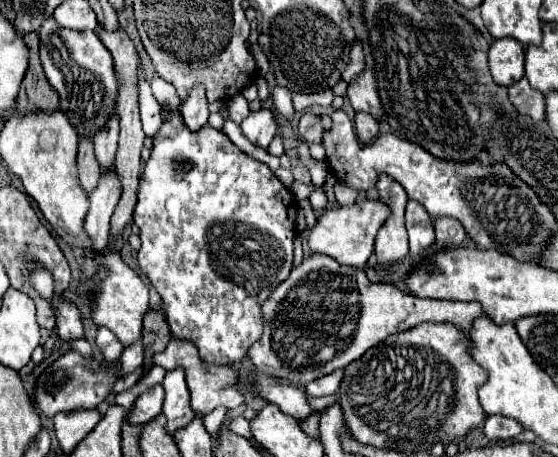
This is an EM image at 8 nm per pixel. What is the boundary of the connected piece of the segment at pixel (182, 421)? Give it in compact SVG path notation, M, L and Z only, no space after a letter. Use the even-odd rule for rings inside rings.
M175 368L167 372L163 380L165 388L165 402L163 402L163 414L167 416L165 430L173 434L179 428L185 428L193 418L195 412L189 406L189 388L185 384L185 376L181 368Z

